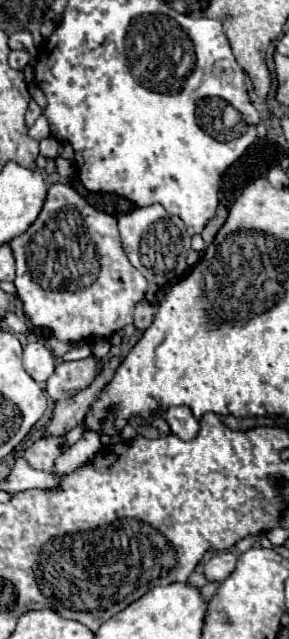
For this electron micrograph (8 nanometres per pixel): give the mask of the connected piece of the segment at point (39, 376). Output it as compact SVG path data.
M43 342L27 344L27 348L23 350L23 368L35 382L45 384L45 380L53 374L55 368L55 358L51 348L45 346Z

